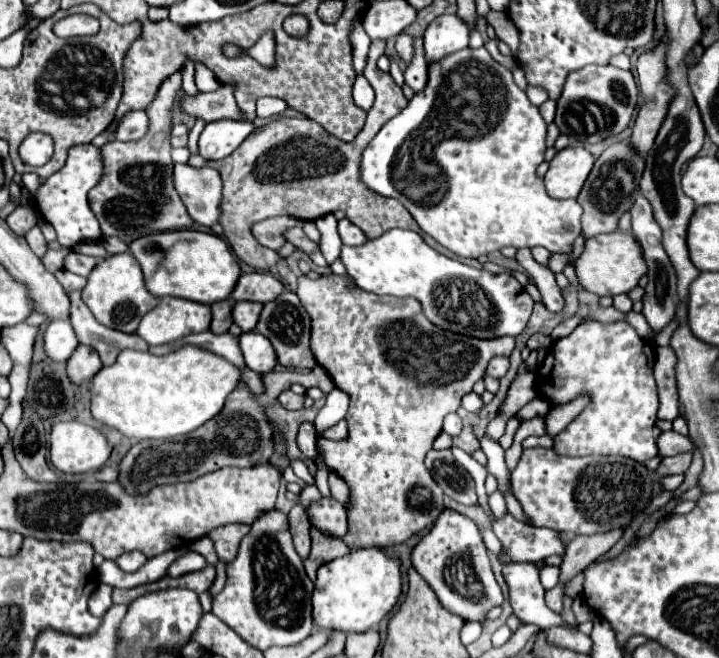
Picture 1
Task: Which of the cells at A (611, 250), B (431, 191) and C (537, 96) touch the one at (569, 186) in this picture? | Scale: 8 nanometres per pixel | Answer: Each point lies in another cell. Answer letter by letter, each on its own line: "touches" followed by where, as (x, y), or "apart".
A: apart
B: touches (553, 196)
C: apart

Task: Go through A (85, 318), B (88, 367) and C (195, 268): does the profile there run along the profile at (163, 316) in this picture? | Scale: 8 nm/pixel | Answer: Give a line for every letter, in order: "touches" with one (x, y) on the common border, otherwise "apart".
A: touches (143, 339)
B: apart
C: touches (185, 298)

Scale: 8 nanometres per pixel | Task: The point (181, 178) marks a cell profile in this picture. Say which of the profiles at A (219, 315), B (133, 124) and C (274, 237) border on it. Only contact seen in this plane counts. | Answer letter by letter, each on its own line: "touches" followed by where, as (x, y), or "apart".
A: apart
B: apart
C: apart

